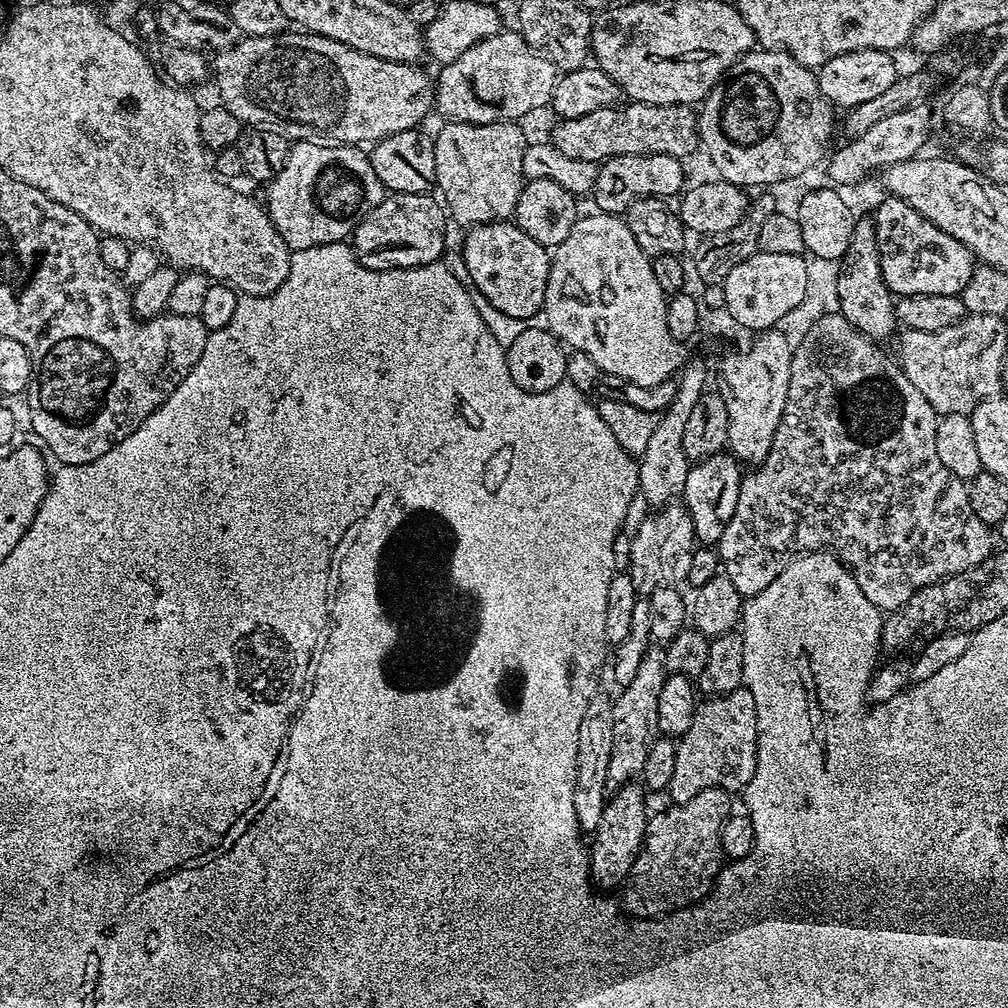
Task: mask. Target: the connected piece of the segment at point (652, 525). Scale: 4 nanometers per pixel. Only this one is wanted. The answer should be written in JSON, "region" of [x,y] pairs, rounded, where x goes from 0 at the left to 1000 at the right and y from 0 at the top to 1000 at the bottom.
{"region":[[[664,498],[648,507],[627,532],[625,558],[621,567],[632,590],[642,591],[649,585],[678,580],[684,571],[686,555],[691,541],[688,514],[682,501]]]}

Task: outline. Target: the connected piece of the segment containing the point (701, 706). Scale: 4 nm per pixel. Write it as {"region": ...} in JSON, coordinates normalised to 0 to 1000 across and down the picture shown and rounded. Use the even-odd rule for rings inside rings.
{"region":[[[740,682],[707,689],[691,697],[685,724],[674,731],[669,768],[661,783],[667,798],[685,796],[688,788],[701,782],[717,782],[723,788],[733,787],[750,767],[750,701],[746,686]]]}

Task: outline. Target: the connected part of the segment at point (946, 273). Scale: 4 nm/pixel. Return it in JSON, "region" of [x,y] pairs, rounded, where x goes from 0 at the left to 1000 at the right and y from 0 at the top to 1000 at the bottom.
{"region":[[[878,193],[869,206],[869,235],[875,260],[875,276],[889,294],[899,292],[942,292],[952,294],[969,269],[970,259],[963,247],[916,214],[907,204],[890,194]]]}

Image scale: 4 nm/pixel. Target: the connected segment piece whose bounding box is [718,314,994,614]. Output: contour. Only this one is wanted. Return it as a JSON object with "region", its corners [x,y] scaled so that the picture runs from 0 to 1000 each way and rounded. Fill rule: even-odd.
{"region":[[[832,312],[812,314],[803,323],[802,330],[795,335],[794,341],[792,337],[789,342],[784,363],[784,387],[780,391],[780,407],[766,436],[764,450],[760,450],[757,460],[743,467],[746,469],[743,472],[741,469],[735,475],[732,502],[728,502],[728,514],[724,514],[712,541],[717,570],[722,571],[724,577],[728,577],[735,592],[752,590],[756,585],[760,585],[760,581],[764,581],[764,577],[768,577],[768,573],[772,573],[772,569],[776,569],[780,553],[783,551],[782,528],[786,528],[787,542],[794,544],[790,546],[810,546],[814,542],[824,545],[833,559],[843,564],[855,589],[859,589],[859,593],[863,593],[863,597],[867,597],[867,601],[877,609],[898,599],[911,585],[932,575],[939,575],[941,571],[951,571],[953,567],[961,567],[963,563],[970,562],[978,553],[984,551],[985,525],[977,521],[963,506],[960,480],[951,476],[938,464],[935,454],[931,454],[929,441],[931,411],[927,403],[919,397],[915,387],[911,387],[911,383],[907,383],[907,379],[899,375],[897,366],[892,360],[886,354],[884,357],[873,345],[876,344],[870,338],[857,333],[838,313]]]}

